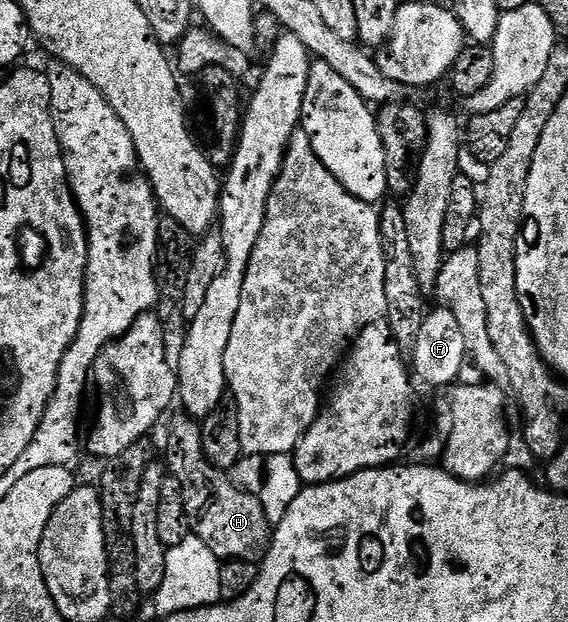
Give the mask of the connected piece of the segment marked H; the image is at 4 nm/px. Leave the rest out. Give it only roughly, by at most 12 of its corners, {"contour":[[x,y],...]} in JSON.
{"contour":[[201,425],[169,428],[168,471],[195,535],[222,562],[260,561],[273,538],[260,495],[205,457]]}

